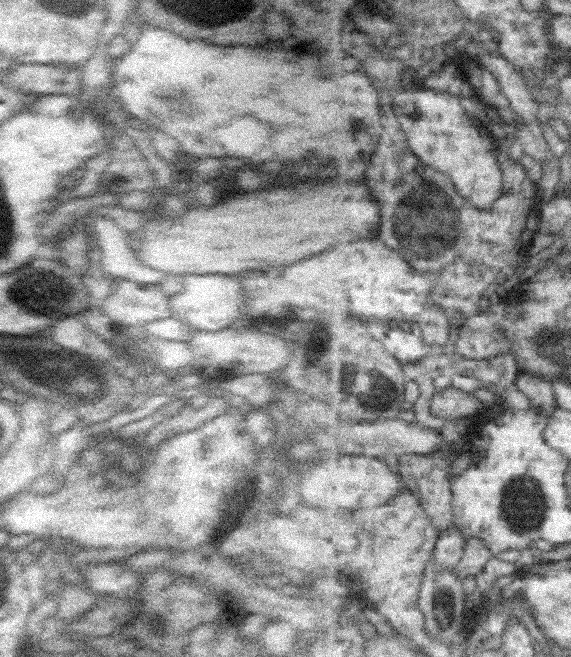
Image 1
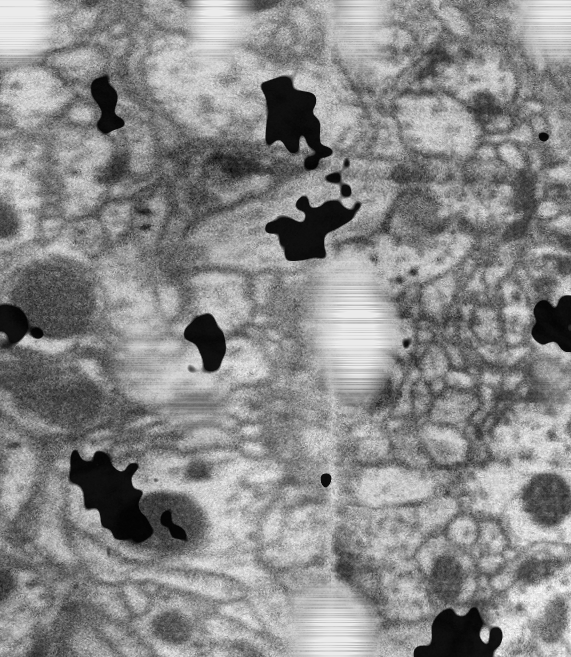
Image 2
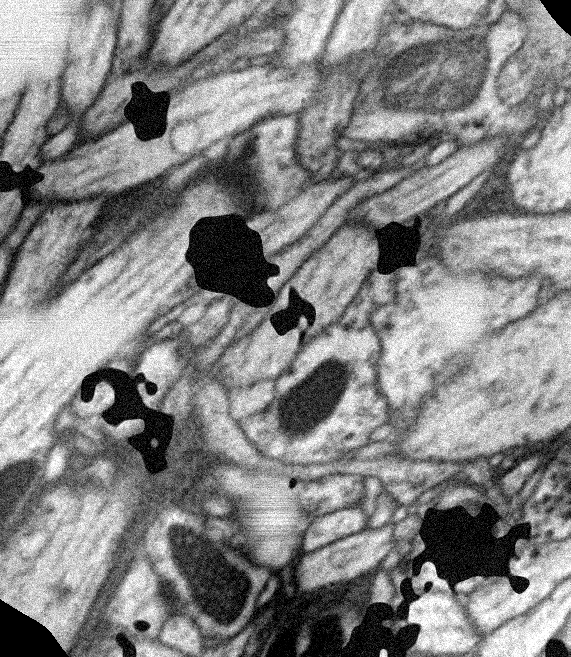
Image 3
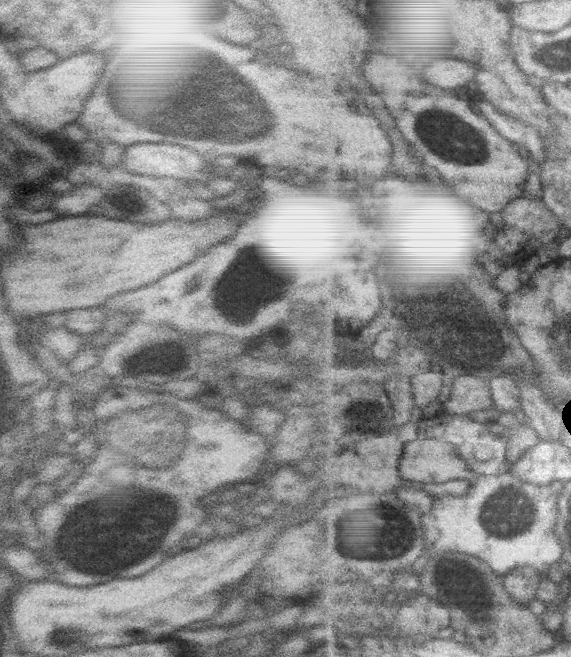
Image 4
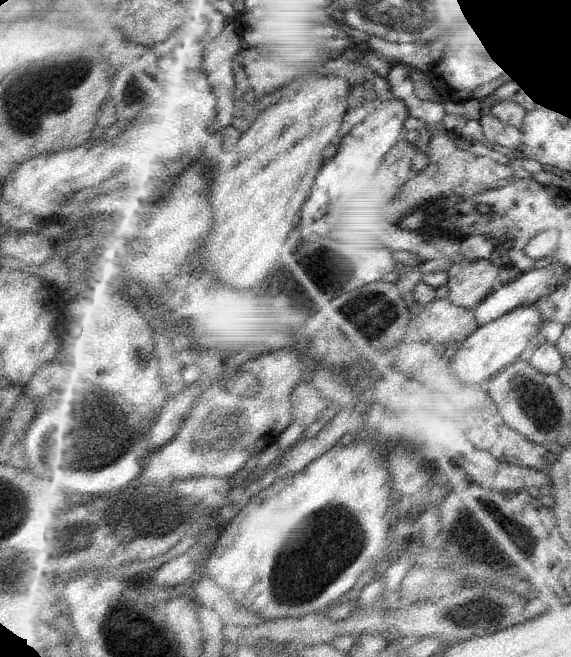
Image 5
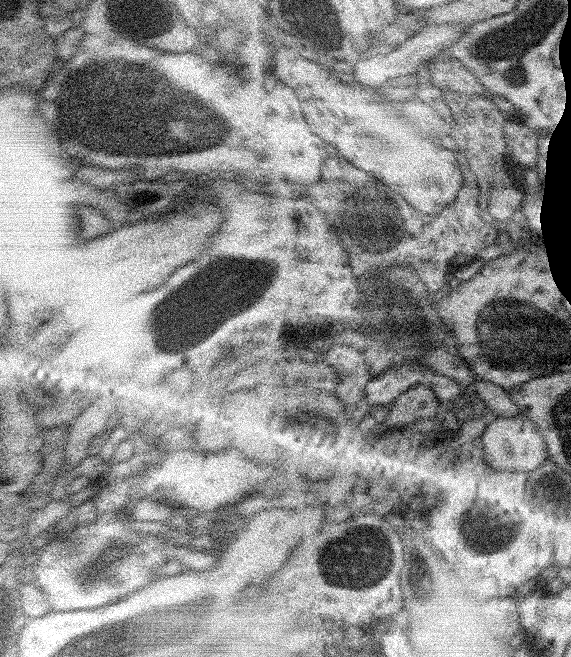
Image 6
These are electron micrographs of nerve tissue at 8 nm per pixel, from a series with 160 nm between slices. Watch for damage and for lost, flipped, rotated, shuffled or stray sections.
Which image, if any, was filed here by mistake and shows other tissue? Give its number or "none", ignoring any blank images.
3

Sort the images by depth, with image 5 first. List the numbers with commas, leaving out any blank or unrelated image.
5, 2, 1, 6, 4

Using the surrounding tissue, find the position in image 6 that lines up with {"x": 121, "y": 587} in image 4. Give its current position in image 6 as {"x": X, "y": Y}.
{"x": 110, "y": 613}

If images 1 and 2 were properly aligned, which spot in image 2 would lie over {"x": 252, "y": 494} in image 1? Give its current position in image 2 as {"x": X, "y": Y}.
{"x": 252, "y": 508}

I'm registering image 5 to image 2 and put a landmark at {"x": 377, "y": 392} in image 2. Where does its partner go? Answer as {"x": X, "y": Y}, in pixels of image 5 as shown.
{"x": 397, "y": 317}

